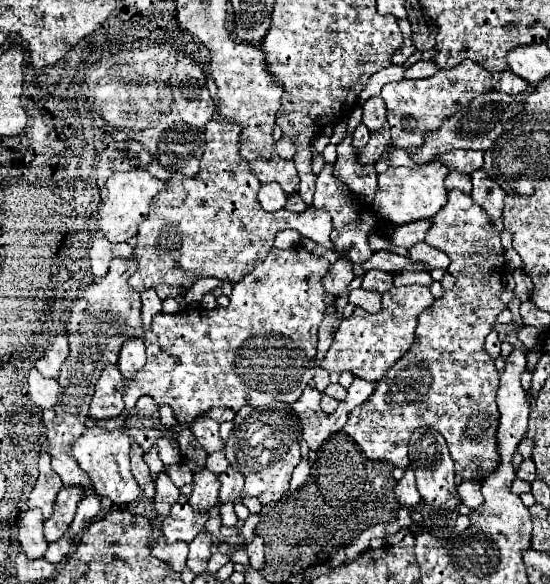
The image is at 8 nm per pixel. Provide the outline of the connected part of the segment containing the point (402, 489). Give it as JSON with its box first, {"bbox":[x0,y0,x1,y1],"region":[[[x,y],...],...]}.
{"bbox":[395,467,421,509],"region":[[[411,467],[405,469],[405,475],[403,479],[397,483],[395,487],[395,493],[397,493],[397,501],[399,505],[403,507],[409,507],[409,509],[415,509],[421,501],[421,495],[417,491],[417,485],[415,485],[415,473]]]}

